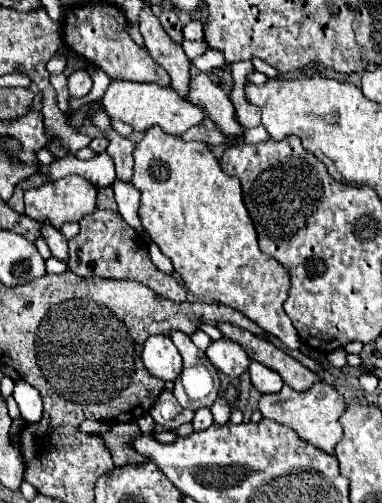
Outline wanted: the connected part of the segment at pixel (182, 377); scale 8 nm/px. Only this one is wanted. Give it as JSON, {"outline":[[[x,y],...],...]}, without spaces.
{"outline":[[[169,332],[173,344],[179,348],[183,360],[183,370],[175,380],[173,394],[183,408],[199,410],[211,406],[219,396],[219,376],[215,366],[209,362],[205,352],[201,352],[185,332]]]}

